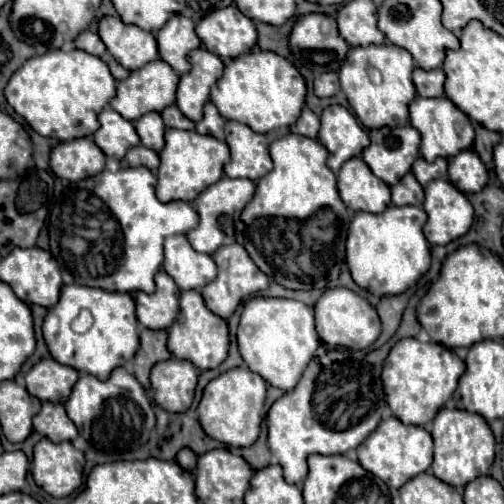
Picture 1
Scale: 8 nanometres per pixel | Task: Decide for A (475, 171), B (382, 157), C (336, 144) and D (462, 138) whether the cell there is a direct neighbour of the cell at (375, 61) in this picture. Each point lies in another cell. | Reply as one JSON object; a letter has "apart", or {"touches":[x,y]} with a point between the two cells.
{"A":"apart","B":{"touches":[389,126]},"C":{"touches":[359,121]},"D":{"touches":[408,109]}}

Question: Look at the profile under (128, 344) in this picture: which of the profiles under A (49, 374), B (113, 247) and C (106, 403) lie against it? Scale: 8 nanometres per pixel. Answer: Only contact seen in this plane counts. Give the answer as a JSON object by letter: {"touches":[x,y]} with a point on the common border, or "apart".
{"A":{"touches":[64,364]},"B":{"touches":[102,288]},"C":{"touches":[100,378]}}

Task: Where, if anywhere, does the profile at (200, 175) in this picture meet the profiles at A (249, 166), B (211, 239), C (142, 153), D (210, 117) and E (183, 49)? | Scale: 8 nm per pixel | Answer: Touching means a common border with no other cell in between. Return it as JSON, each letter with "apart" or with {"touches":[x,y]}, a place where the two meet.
{"A":{"touches":[230,156]},"B":{"touches":[207,188]},"C":{"touches":[159,163]},"D":{"touches":[209,134]},"E":"apart"}

